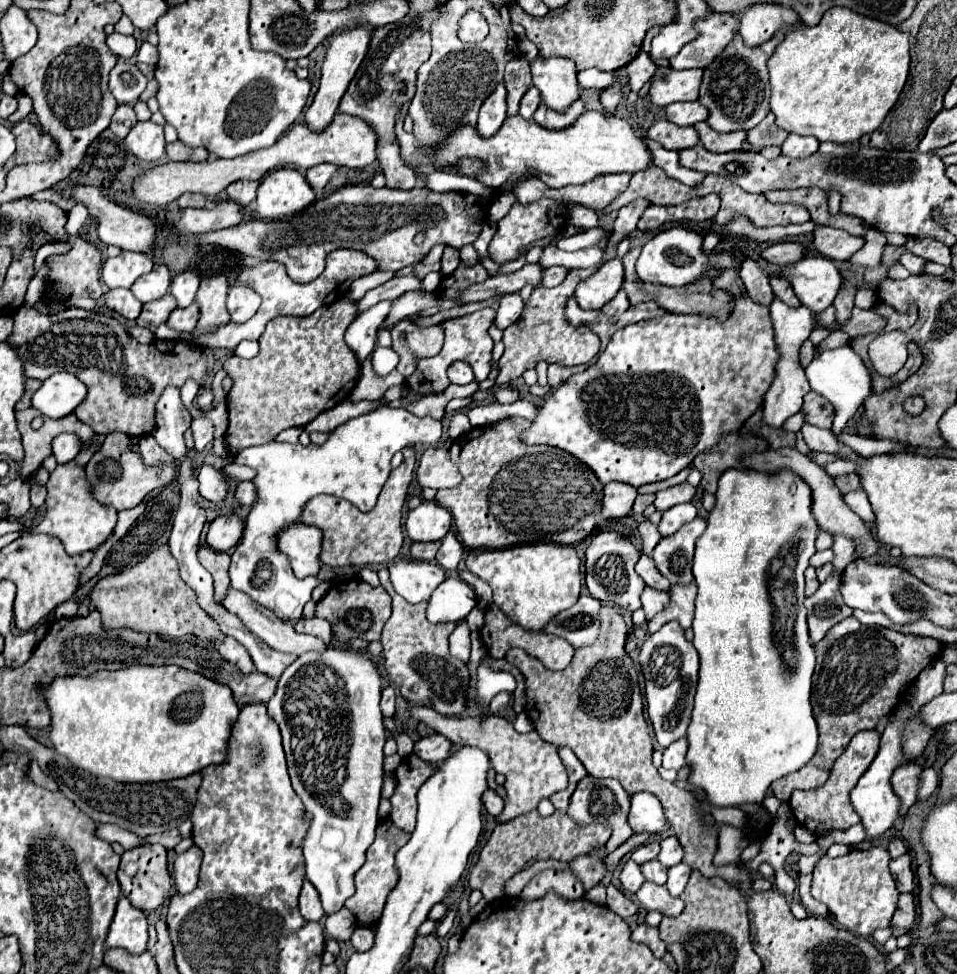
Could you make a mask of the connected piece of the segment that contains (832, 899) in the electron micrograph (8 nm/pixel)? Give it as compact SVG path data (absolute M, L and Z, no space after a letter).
M885 848L853 850L841 858L823 856L813 870L811 894L829 906L833 920L859 936L871 936L877 928L887 928L897 906L899 892L889 872L889 852Z

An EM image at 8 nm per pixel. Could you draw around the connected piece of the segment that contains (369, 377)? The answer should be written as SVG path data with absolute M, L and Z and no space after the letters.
M367 358L367 362L363 362L361 366L361 378L355 386L355 390L351 392L349 400L359 402L362 400L381 400L385 390L391 386L401 386L405 382L405 378L401 374L387 374L387 376L377 376L371 364L371 358Z

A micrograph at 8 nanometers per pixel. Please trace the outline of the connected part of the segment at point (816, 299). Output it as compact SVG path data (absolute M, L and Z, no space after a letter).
M805 256L800 262L787 266L775 266L761 258L757 262L761 270L767 270L767 276L779 272L779 276L791 280L795 296L815 314L832 305L845 282L833 261L823 256Z

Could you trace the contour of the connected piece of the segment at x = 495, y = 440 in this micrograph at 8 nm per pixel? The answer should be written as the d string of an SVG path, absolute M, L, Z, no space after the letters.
M505 418L503 422L497 422L487 428L473 428L471 432L457 438L451 446L451 460L459 466L463 474L463 482L451 490L439 490L437 492L437 504L447 508L455 520L459 538L467 548L505 548L505 546L519 546L519 544L537 544L537 542L555 542L555 544L575 544L585 540L601 522L601 502L603 502L603 484L597 480L597 476L575 456L567 454L565 450L553 448L553 446L527 446L519 440L519 434L529 426L525 418Z

